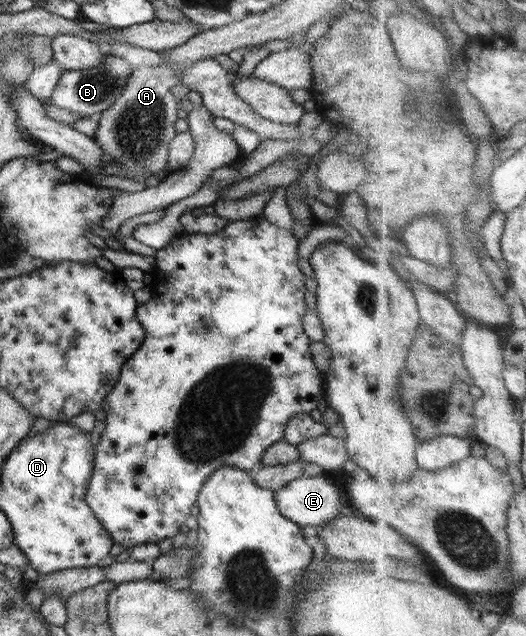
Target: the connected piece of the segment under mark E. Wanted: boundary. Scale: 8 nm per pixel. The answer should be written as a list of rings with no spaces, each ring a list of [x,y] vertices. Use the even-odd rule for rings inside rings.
[[[325,474],[321,476],[305,475],[287,482],[274,491],[274,498],[279,514],[301,527],[313,525],[319,529],[349,509],[345,491],[331,483],[331,479]]]

